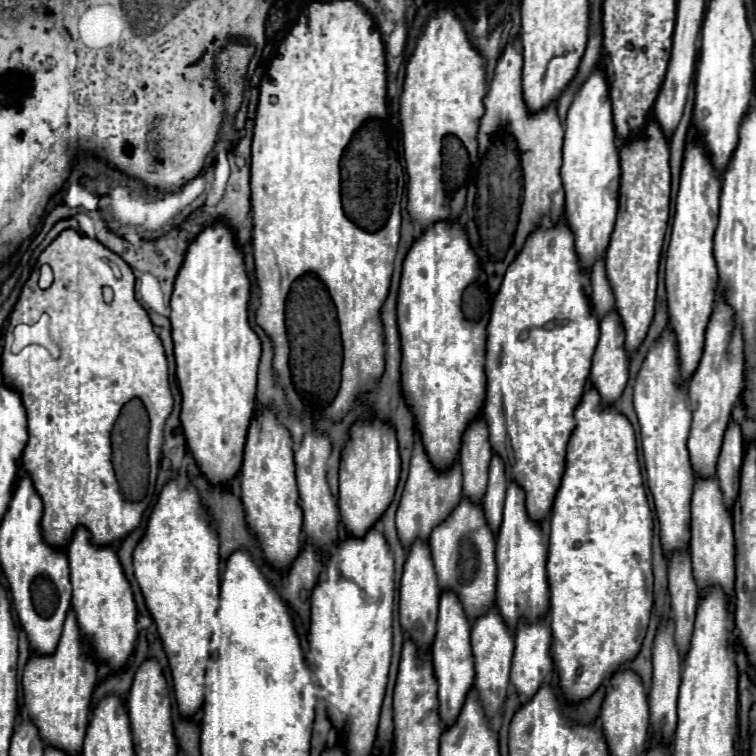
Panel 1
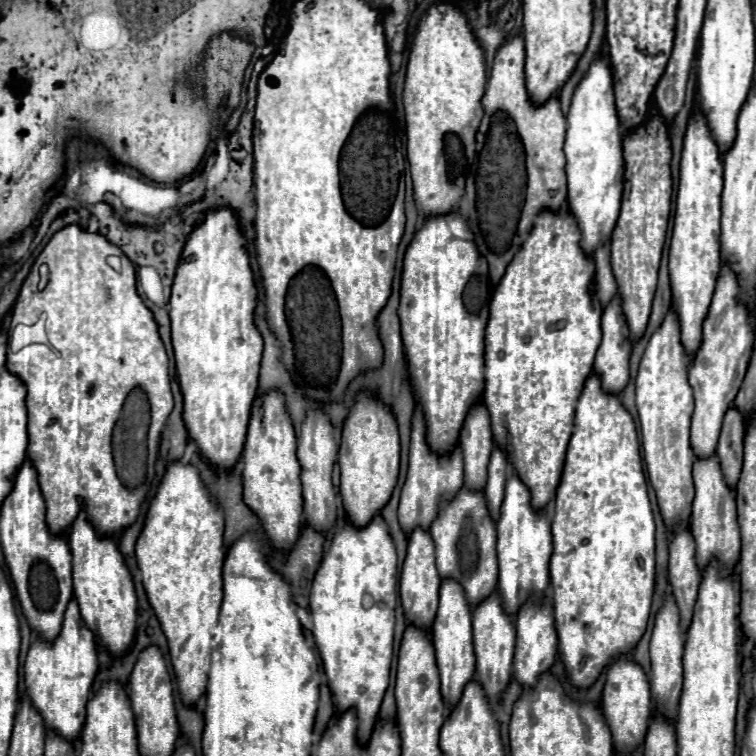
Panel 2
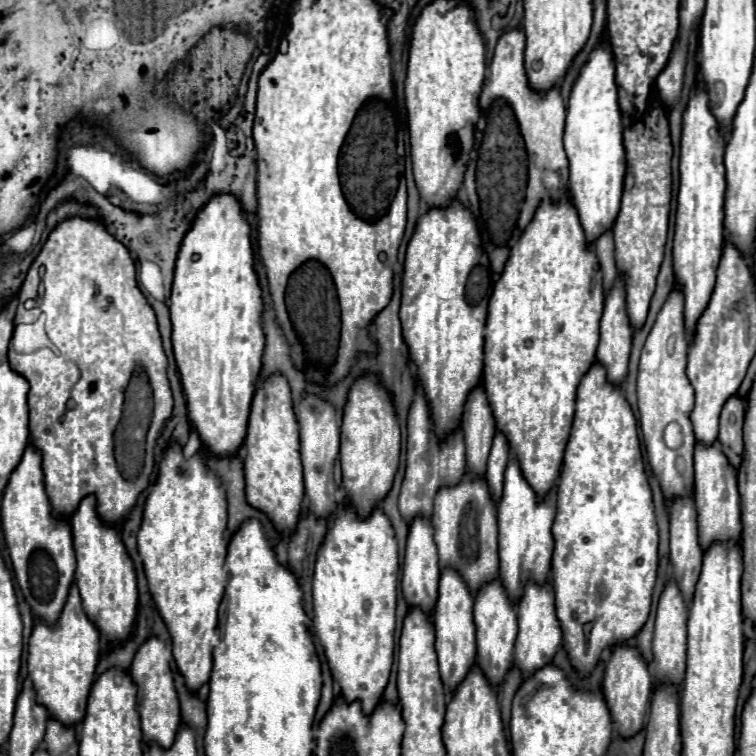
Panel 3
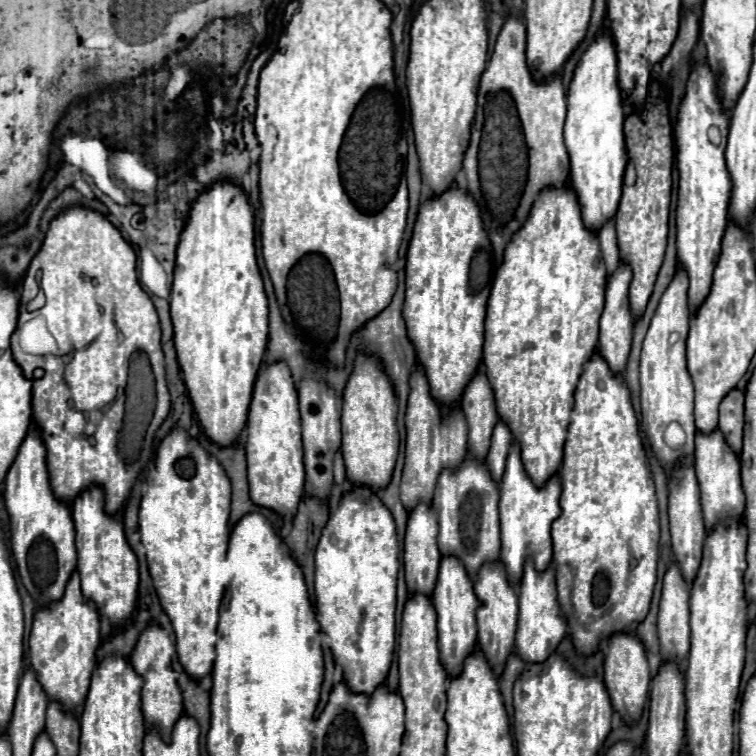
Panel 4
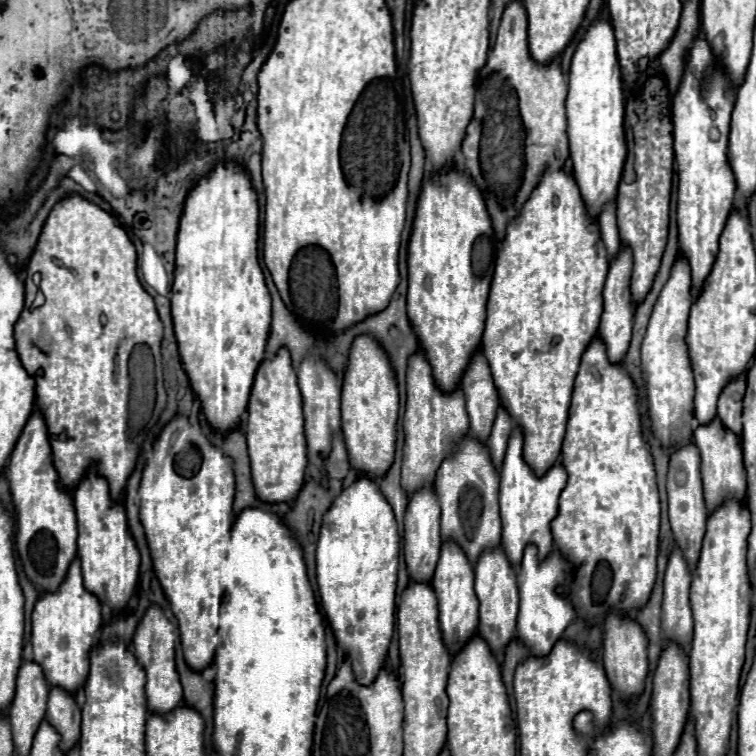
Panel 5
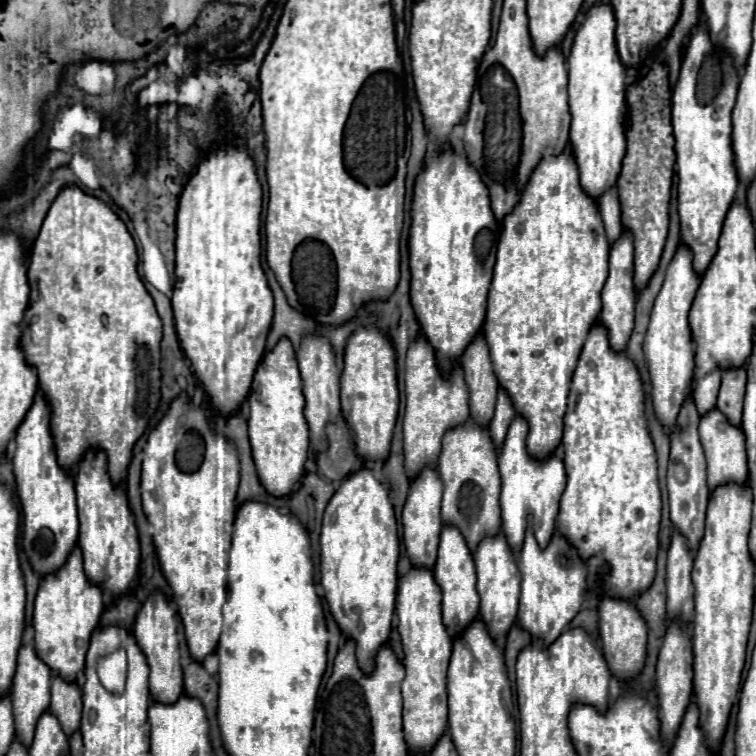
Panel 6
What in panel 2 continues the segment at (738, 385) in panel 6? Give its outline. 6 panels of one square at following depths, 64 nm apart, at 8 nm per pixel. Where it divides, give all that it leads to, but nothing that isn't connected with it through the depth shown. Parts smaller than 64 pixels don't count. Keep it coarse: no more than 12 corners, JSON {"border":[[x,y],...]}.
{"border":[[728,408],[716,456],[728,488],[742,470],[744,422]]}

